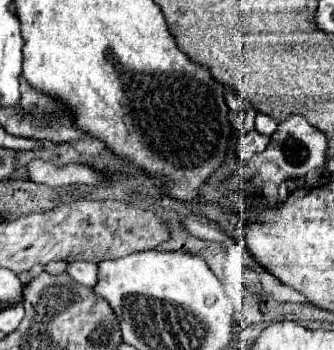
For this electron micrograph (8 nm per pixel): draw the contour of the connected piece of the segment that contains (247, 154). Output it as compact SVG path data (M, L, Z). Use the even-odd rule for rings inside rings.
M258 131L246 133L236 143L236 157L238 157L238 161L248 161L252 155L264 151L268 147L268 143L270 143L270 137L264 137Z

